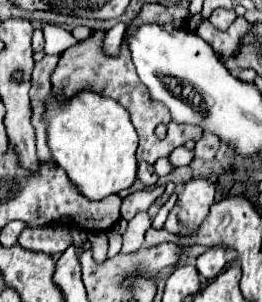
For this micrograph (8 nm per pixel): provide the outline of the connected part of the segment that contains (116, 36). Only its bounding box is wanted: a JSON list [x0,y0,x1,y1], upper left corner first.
[102,23,124,57]

